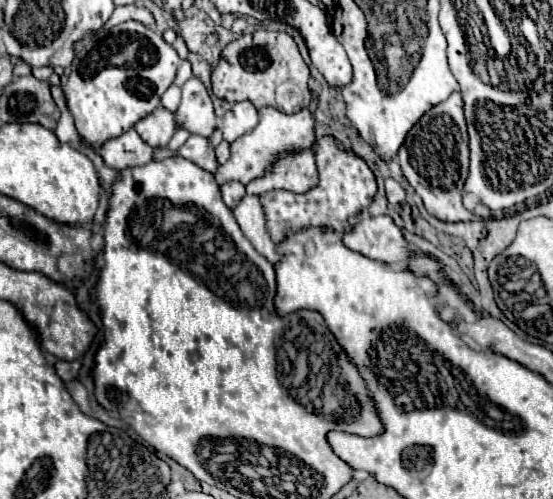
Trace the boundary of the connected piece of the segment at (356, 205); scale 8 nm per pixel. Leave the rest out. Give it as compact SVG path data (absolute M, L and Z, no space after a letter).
M334 136L316 138L312 148L318 168L318 184L314 188L304 194L286 190L270 190L260 194L266 216L266 230L270 232L270 238L274 242L280 242L298 228L306 226L330 226L340 234L350 232L354 228L350 218L358 216L362 208L366 208L374 200L374 194L378 190L376 178L360 156L356 156L352 150L342 148L342 144Z

